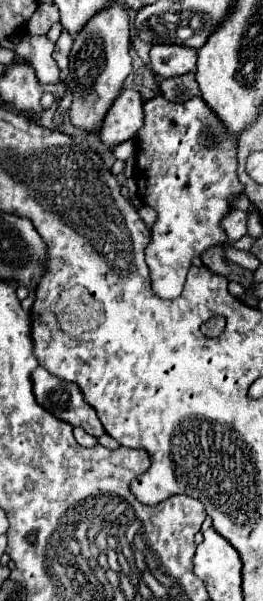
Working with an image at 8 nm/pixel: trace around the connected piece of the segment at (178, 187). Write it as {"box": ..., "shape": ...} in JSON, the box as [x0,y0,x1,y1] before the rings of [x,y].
{"box":[133,95,243,299],"shape":[[[157,95],[145,103],[145,125],[135,137],[137,153],[133,179],[137,183],[139,199],[157,213],[157,221],[151,225],[151,241],[145,249],[145,257],[151,269],[153,291],[163,299],[175,299],[181,293],[185,275],[195,257],[201,257],[215,245],[227,243],[227,233],[221,223],[233,207],[231,201],[243,191],[235,175],[237,141],[239,139],[233,137],[233,133],[201,97],[193,97],[185,103],[173,103],[163,95]]]}

